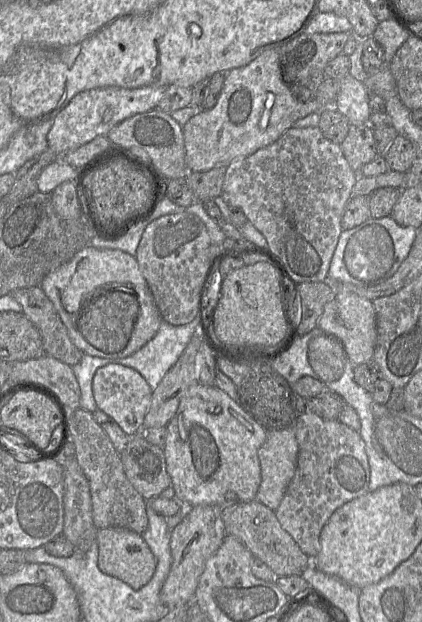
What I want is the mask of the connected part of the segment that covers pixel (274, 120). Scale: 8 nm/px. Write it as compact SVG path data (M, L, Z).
M278 49L266 50L246 66L222 73L226 73L226 78L216 105L209 110L199 110L182 126L188 171L203 172L218 166L228 166L235 159L253 154L277 141L298 119L311 113L321 114L327 110L338 110L335 102L320 103L315 99L299 102L294 98L290 85L282 78Z

